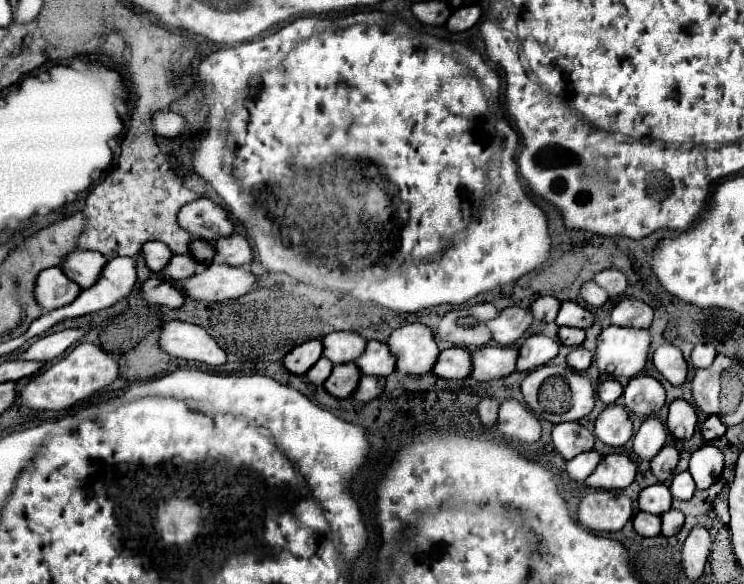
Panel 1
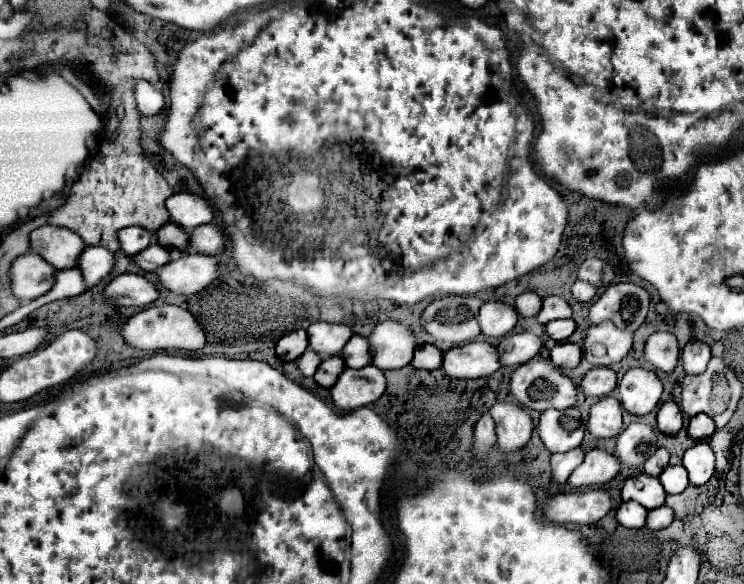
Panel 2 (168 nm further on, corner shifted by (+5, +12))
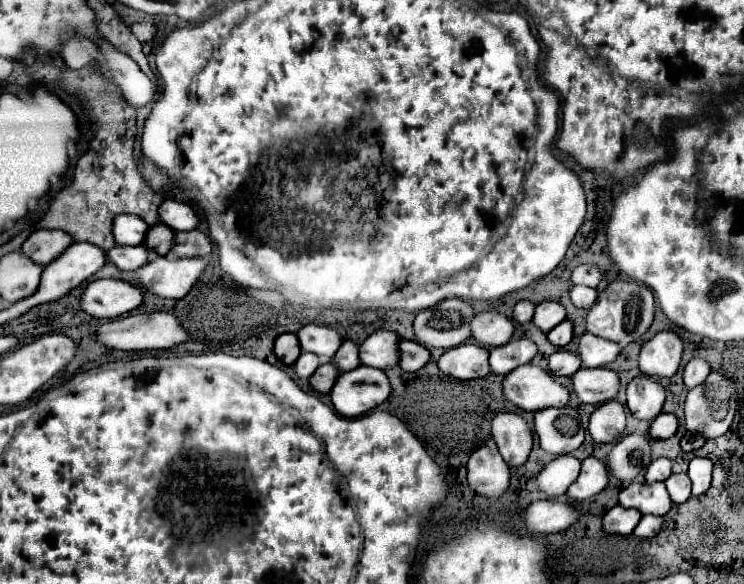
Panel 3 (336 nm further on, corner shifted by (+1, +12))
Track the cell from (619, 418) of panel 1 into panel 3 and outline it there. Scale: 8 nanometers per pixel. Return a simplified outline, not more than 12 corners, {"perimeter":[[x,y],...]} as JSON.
{"perimeter":[[608,400],[592,412],[596,442],[616,442],[626,426],[624,406]]}

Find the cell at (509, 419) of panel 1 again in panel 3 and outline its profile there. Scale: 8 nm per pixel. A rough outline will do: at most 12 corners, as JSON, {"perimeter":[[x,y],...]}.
{"perimeter":[[516,412],[492,420],[492,436],[508,466],[522,466],[532,430]]}

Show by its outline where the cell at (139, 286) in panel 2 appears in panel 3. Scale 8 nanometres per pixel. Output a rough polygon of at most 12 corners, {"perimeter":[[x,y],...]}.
{"perimeter":[[94,280],[82,310],[118,318],[142,302],[142,288],[124,280]]}

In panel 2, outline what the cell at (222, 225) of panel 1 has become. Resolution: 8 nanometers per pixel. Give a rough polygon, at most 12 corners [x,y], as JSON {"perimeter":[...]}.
{"perimeter":[[196,194],[166,200],[170,220],[188,232],[214,218]]}

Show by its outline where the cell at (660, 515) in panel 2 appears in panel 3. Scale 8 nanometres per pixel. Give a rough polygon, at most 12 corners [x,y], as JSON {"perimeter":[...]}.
{"perimeter":[[644,514],[634,534],[656,536],[662,530],[662,516]]}

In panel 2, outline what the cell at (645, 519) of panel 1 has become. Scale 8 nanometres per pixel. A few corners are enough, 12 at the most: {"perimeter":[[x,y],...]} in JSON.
{"perimeter":[[638,502],[618,506],[616,520],[626,528],[642,528],[648,510]]}

